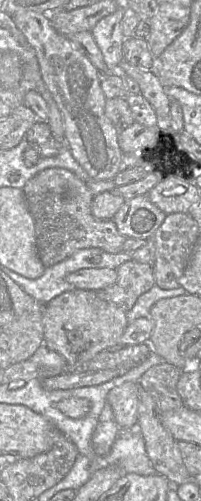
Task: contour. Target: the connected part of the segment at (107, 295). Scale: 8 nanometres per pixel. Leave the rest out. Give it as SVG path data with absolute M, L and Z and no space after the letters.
M130 260L122 264L118 269L118 278L115 284L105 288L101 293L101 296L121 308L124 312L130 311L138 298L148 292L153 286L156 285L154 277L153 266L149 264L139 263L135 260Z

